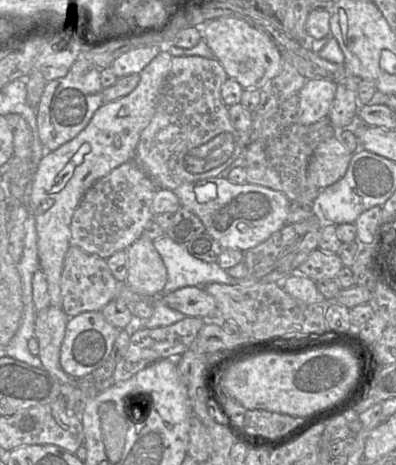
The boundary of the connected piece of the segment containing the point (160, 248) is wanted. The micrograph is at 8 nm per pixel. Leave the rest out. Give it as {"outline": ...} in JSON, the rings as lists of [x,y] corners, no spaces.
{"outline":[[[166,235],[153,240],[153,244],[158,253],[160,254],[167,269],[167,282],[160,296],[167,295],[186,286],[205,287],[210,283],[221,283],[249,287],[261,281],[276,282],[282,286],[282,282],[285,281],[287,278],[292,277],[292,275],[297,275],[297,277],[305,277],[305,275],[303,275],[297,268],[288,273],[272,271],[263,279],[234,278],[231,277],[225,269],[221,268],[218,263],[208,263],[198,258],[195,258],[188,252],[185,244],[177,243]]]}

